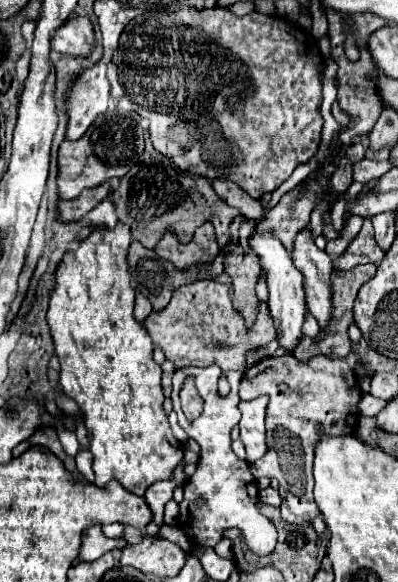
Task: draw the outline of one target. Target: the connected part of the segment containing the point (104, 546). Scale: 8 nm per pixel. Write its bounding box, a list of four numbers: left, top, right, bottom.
[80,526,122,562]

